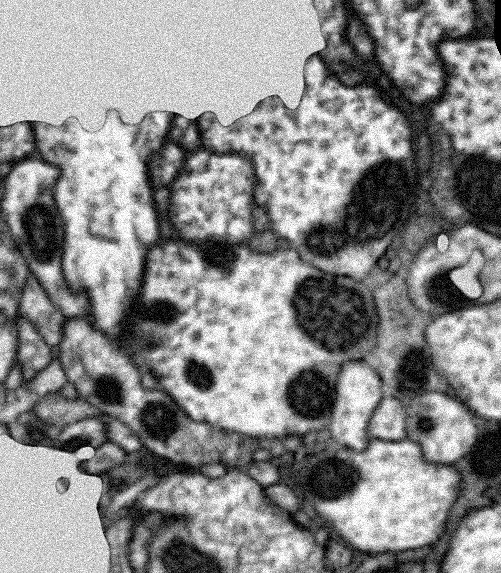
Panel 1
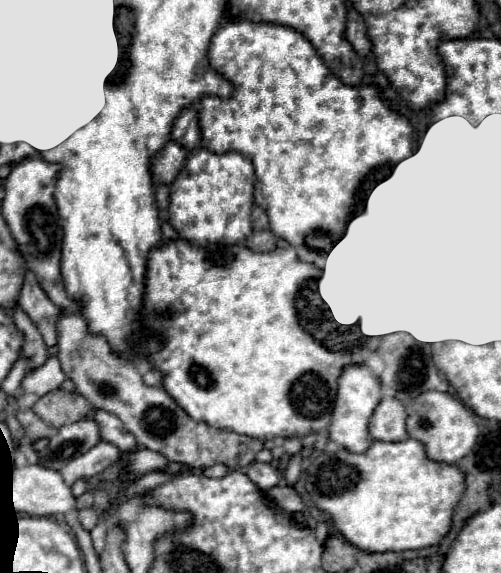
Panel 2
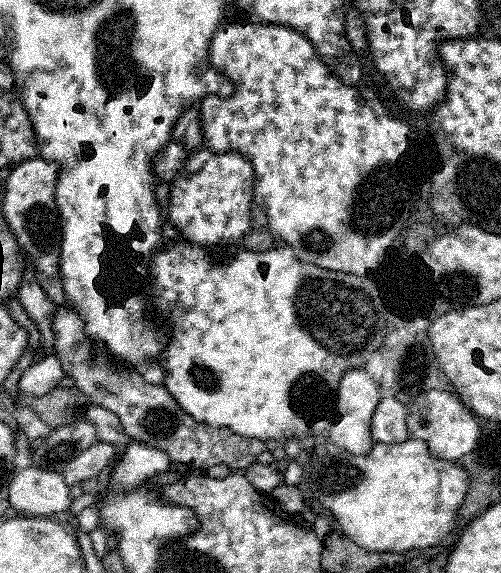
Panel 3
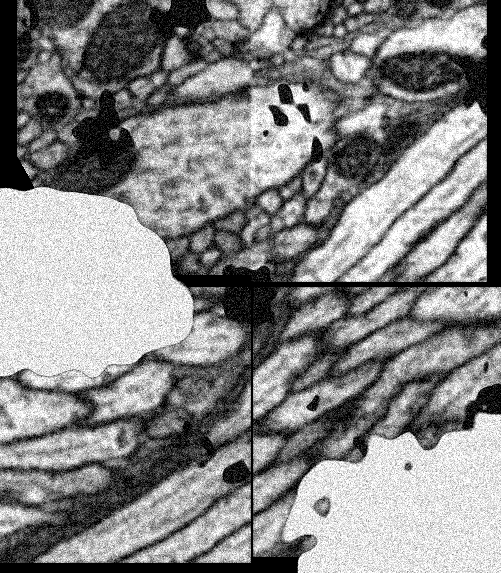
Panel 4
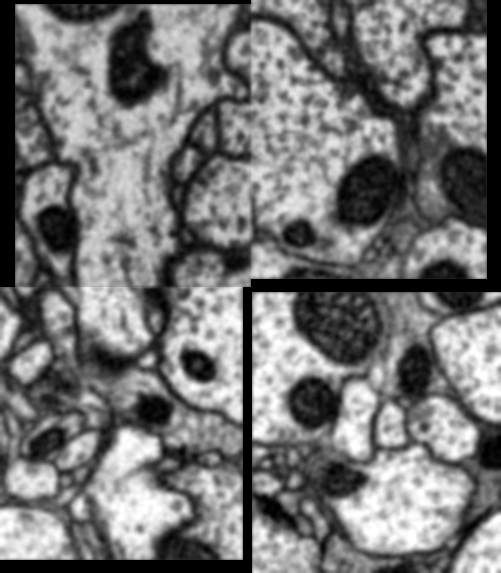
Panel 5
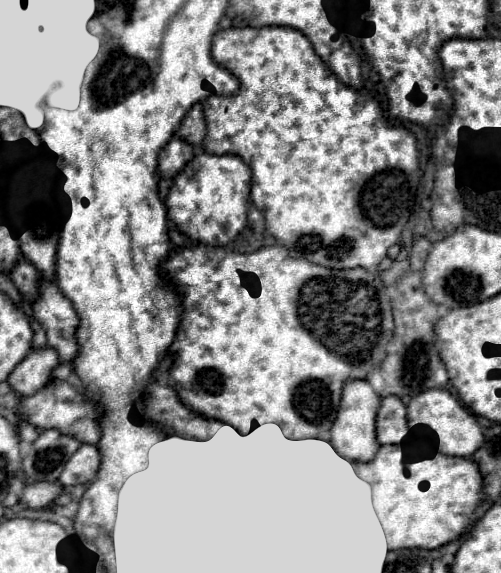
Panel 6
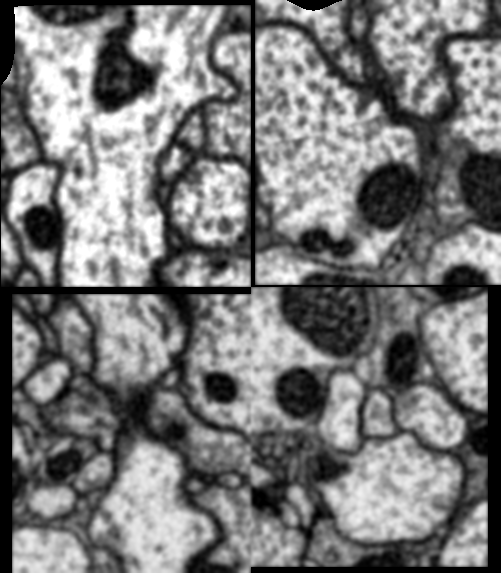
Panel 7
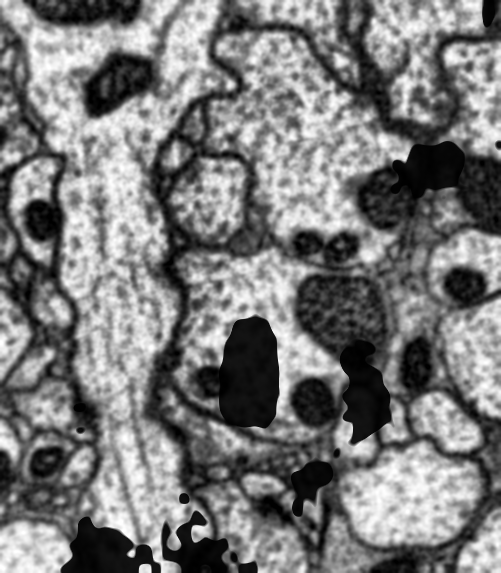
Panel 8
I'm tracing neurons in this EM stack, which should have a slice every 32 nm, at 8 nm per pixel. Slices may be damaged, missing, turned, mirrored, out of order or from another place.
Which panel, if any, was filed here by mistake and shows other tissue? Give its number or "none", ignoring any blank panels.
4

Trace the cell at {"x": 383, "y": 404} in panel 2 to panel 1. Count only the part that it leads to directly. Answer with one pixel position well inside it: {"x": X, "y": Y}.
{"x": 388, "y": 422}

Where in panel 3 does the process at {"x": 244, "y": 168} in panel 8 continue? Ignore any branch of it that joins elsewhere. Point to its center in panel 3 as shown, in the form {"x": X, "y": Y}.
{"x": 210, "y": 200}

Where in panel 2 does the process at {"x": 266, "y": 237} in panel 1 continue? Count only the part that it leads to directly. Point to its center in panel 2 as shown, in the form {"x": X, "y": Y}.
{"x": 260, "y": 242}

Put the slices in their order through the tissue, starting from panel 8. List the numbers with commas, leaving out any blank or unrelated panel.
8, 6, 7, 5, 3, 2, 1

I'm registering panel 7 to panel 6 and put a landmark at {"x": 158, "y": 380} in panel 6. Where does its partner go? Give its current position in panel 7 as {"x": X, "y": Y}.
{"x": 170, "y": 387}

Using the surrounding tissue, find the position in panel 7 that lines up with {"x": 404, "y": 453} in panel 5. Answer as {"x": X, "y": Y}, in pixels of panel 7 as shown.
{"x": 390, "y": 441}

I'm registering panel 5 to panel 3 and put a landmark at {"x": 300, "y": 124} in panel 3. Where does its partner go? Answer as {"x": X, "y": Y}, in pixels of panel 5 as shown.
{"x": 286, "y": 116}

